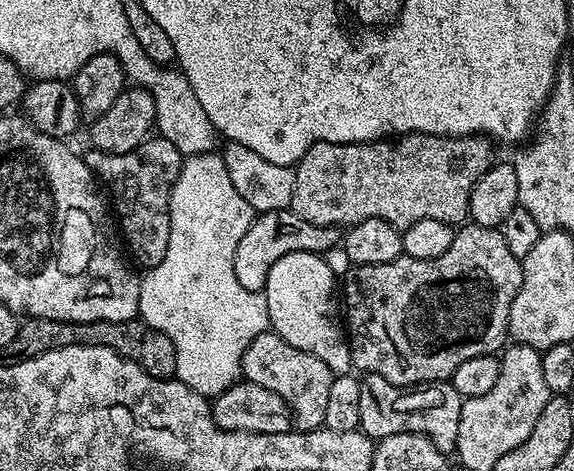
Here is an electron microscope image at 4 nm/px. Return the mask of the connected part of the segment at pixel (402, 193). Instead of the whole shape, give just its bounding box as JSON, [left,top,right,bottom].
[291,134,491,229]

